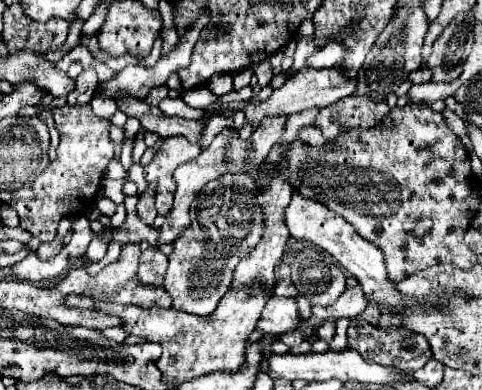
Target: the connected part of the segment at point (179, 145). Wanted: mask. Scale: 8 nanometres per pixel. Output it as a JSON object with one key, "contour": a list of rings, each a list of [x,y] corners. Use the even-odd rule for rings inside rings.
{"contour":[[[165,139],[161,149],[155,153],[153,161],[145,165],[145,177],[147,181],[157,181],[157,197],[155,197],[155,207],[159,215],[167,215],[173,205],[173,195],[175,195],[175,179],[173,171],[191,159],[195,159],[201,153],[199,145],[189,143],[187,139]]]}

